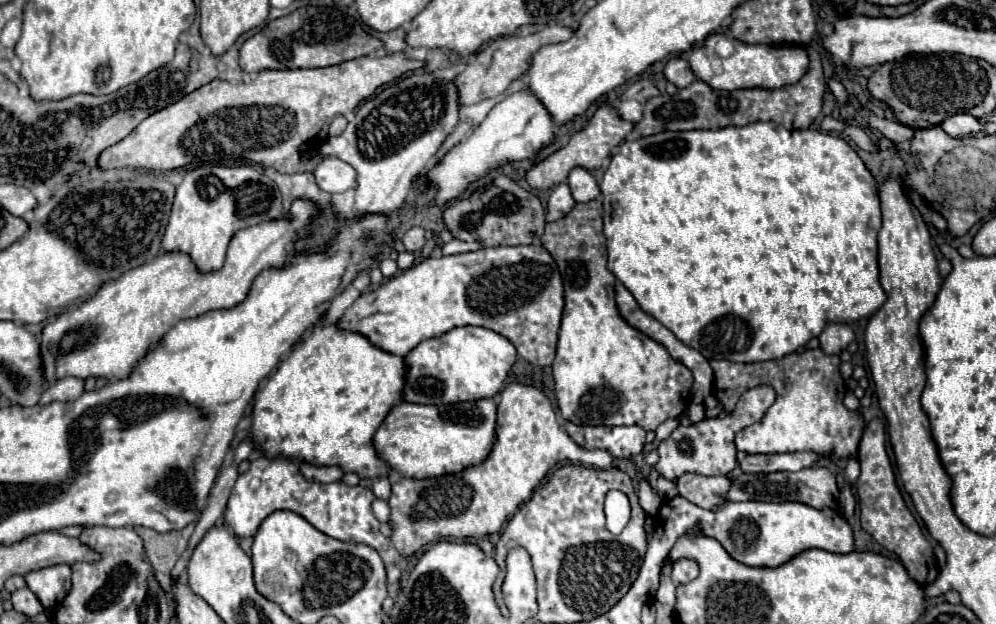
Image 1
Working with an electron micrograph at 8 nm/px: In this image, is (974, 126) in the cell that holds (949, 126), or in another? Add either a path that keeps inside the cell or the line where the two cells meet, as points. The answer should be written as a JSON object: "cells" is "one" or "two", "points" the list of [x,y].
{"cells":"one","points":[[961,130]]}

